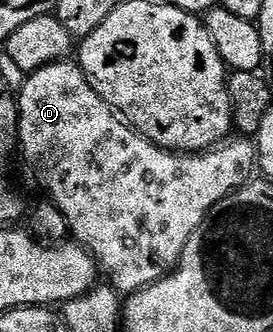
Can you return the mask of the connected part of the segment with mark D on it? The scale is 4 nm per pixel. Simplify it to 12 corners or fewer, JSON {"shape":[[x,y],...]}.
{"shape":[[75,61],[19,149],[121,295],[171,274],[256,144],[163,150]]}

